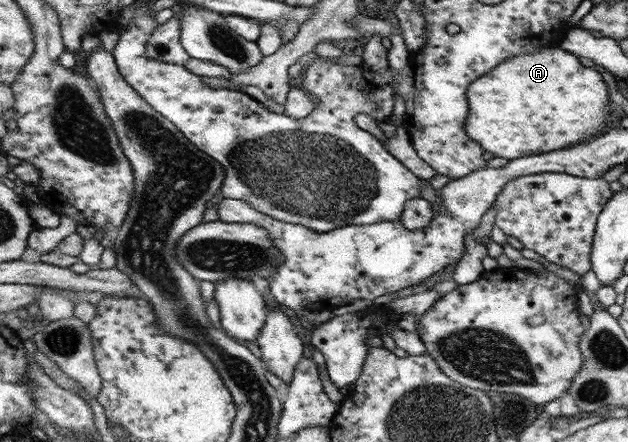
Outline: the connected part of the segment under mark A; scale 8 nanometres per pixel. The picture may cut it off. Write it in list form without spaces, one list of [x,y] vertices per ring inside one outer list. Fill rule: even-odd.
[[[558,46],[536,49],[532,53],[504,60],[498,66],[495,66],[492,72],[488,72],[488,76],[482,76],[476,84],[472,84],[472,88],[468,90],[468,102],[472,104],[472,112],[468,114],[468,136],[472,136],[472,140],[476,140],[478,144],[484,144],[484,148],[488,148],[488,152],[492,152],[492,154],[496,154],[500,158],[507,158],[508,160],[524,156],[534,156],[534,154],[544,154],[544,152],[552,152],[552,150],[562,150],[562,148],[574,146],[574,144],[578,144],[582,140],[588,140],[590,136],[598,136],[600,130],[602,130],[602,126],[610,122],[610,114],[608,114],[610,112],[610,108],[608,108],[610,94],[608,94],[608,86],[602,80],[602,76],[596,70],[592,70],[591,66],[588,68],[586,64],[582,64],[574,56],[574,53],[570,54],[570,52]]]

